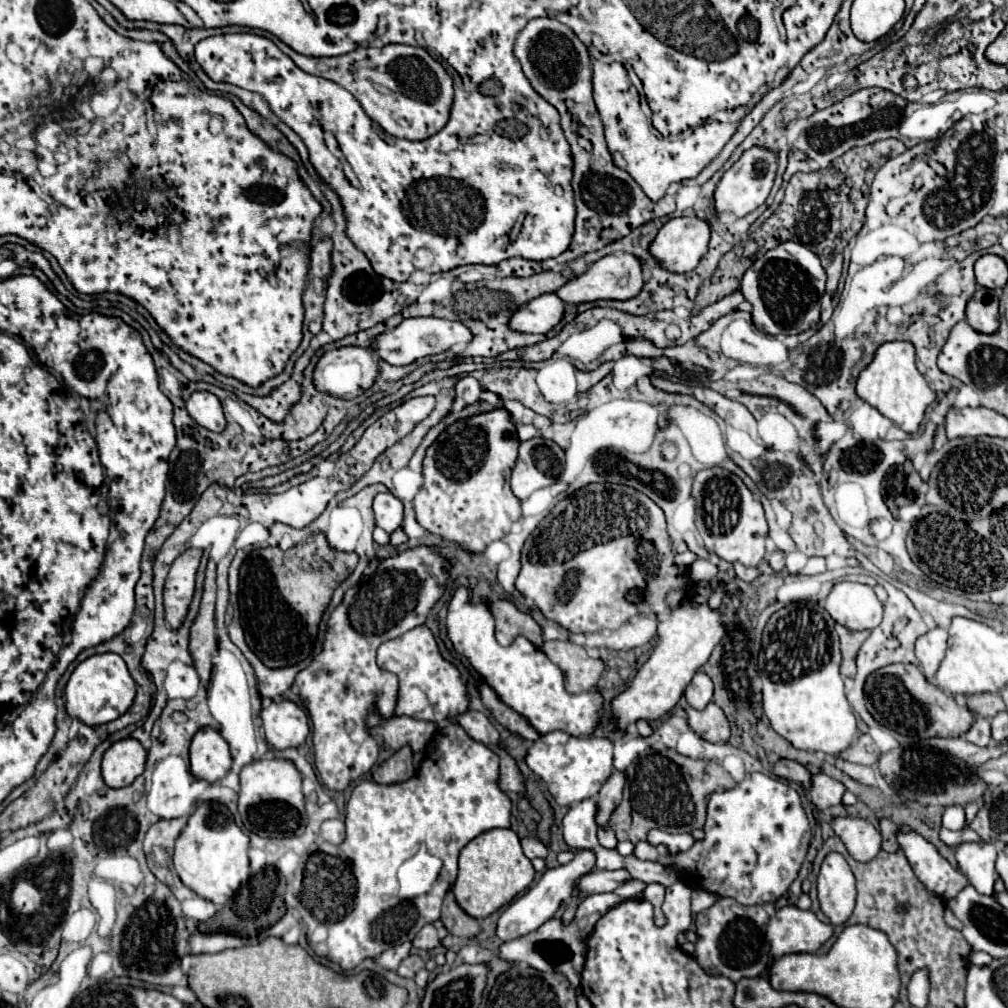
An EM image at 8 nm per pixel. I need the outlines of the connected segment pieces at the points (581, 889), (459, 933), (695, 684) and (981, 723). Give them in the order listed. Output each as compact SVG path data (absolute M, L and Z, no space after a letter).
M596 869L580 877L580 881L576 883L576 893L580 899L598 895L598 893L612 893L616 887L620 887L628 879L630 879L630 873L626 869L618 869L618 871Z
M448 891L442 903L442 917L444 927L450 931L450 935L456 937L476 937L480 933L480 925L474 917L470 917L466 911L460 909L460 905L454 899L454 893Z
M698 671L698 673L694 675L694 679L690 681L690 685L686 687L684 697L686 697L686 701L688 701L694 709L704 709L704 707L712 701L712 691L714 691L714 687L712 687L710 677L708 677L706 673Z
M978 717L974 721L974 725L970 727L970 731L966 733L966 739L974 745L980 745L980 747L986 747L992 743L992 735L990 735L990 721L984 719L984 717Z

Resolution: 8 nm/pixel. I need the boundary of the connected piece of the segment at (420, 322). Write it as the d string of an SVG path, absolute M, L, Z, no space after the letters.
M416 317L416 319L404 319L398 327L384 331L374 337L370 349L376 353L376 357L384 359L390 365L410 365L412 361L442 353L450 349L456 343L468 343L472 339L470 331L466 325L460 321L448 321L448 319L438 319L438 317Z

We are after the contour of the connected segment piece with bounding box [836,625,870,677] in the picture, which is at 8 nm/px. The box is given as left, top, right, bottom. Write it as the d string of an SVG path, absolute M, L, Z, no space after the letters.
M836 625L836 631L840 635L840 647L842 647L842 667L840 673L842 677L854 677L856 673L856 657L858 649L870 635L870 631L850 631L844 625Z

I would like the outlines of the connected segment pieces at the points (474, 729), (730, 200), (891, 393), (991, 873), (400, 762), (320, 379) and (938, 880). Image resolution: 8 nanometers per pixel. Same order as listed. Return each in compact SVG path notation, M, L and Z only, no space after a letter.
M466 711L464 715L456 717L456 723L460 723L472 739L484 745L496 745L500 741L500 733L490 723L490 719L480 711Z
M752 147L748 151L744 151L744 155L724 173L722 181L718 183L716 191L714 191L714 207L716 213L732 213L736 217L744 217L748 213L752 213L754 209L758 209L760 205L764 205L766 197L770 195L770 189L774 185L774 177L776 177L776 153L762 149L762 147Z
M910 341L882 343L874 353L872 363L858 375L856 393L860 399L876 407L882 415L892 419L906 433L918 431L926 407L936 399L934 391L928 387L926 379L916 369L916 353Z
M994 841L982 843L960 843L956 851L956 861L960 871L968 877L970 885L974 885L984 895L994 895L994 883L999 878L996 873L996 845Z
M402 747L390 759L386 759L382 765L378 765L374 769L372 777L378 783L398 783L398 781L410 779L414 773L416 773L416 769L412 763L412 749Z
M340 347L340 349L330 349L320 357L312 379L314 379L314 387L320 393L328 393L328 395L340 397L340 399L354 399L372 387L376 373L378 373L378 367L374 365L370 349Z
M900 827L896 839L918 881L928 891L940 895L944 901L950 901L968 885L966 877L962 877L962 873L958 873L958 869L952 867L930 841L914 829Z

